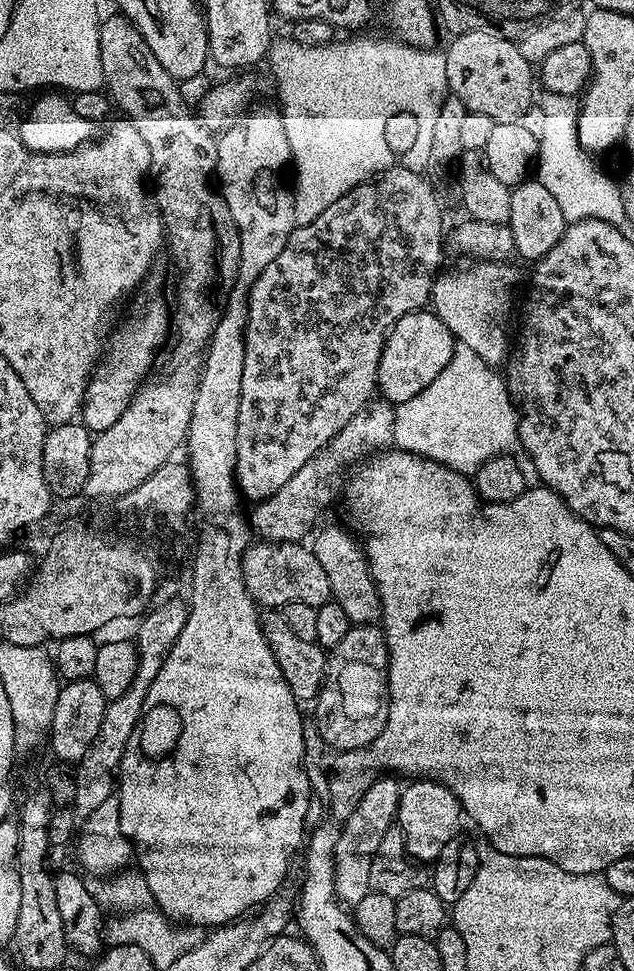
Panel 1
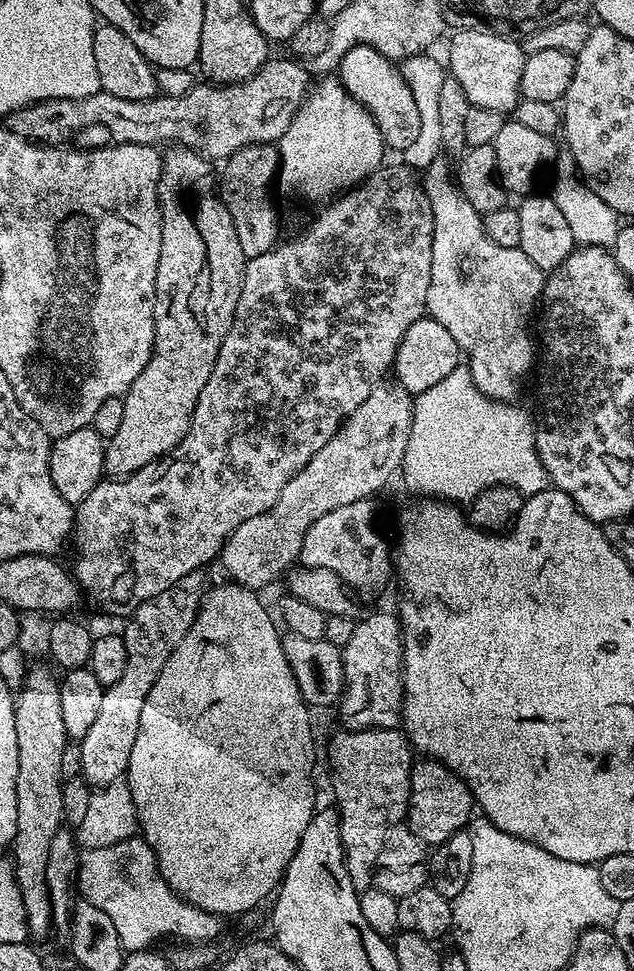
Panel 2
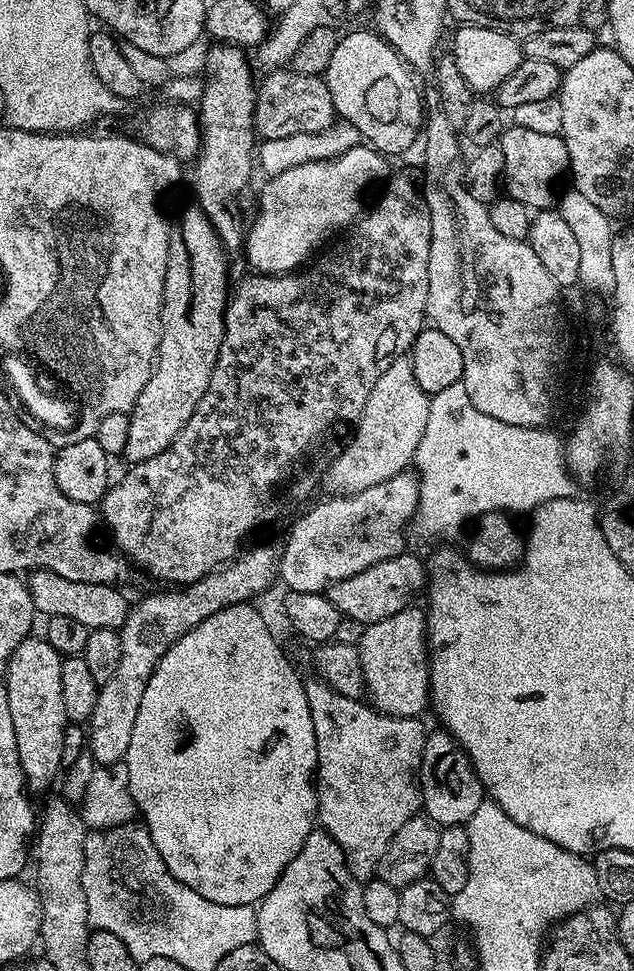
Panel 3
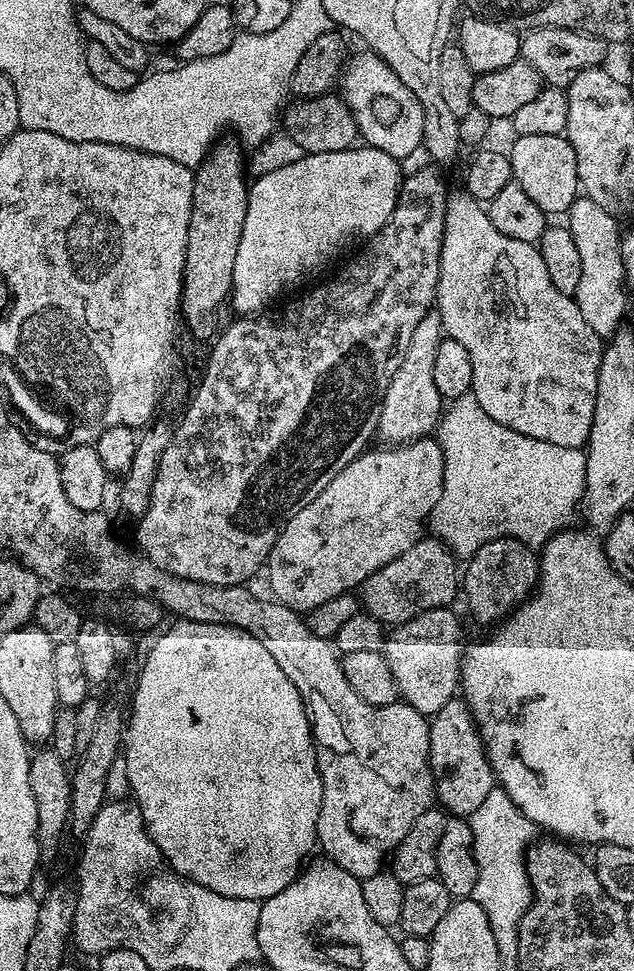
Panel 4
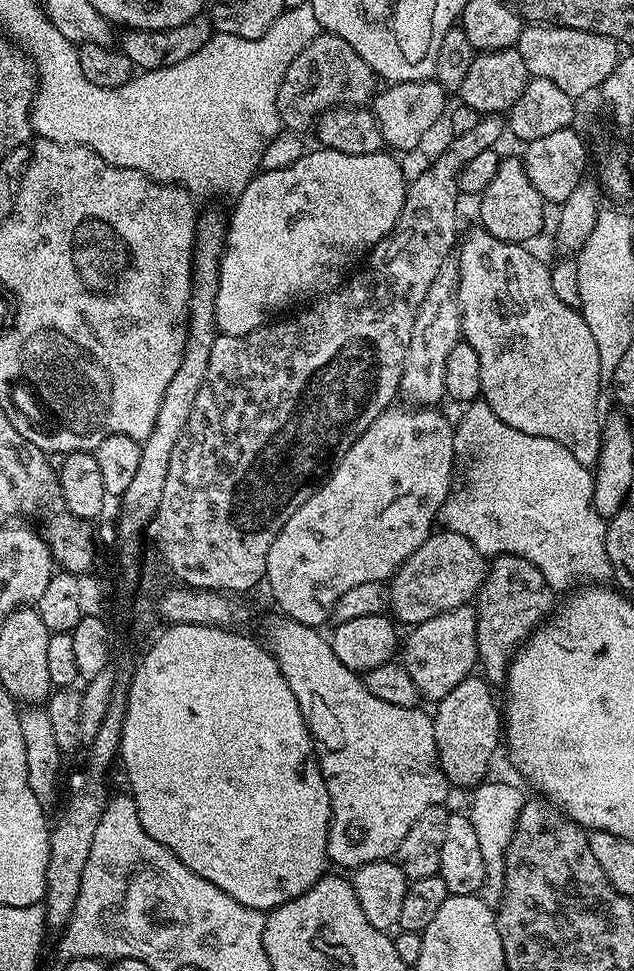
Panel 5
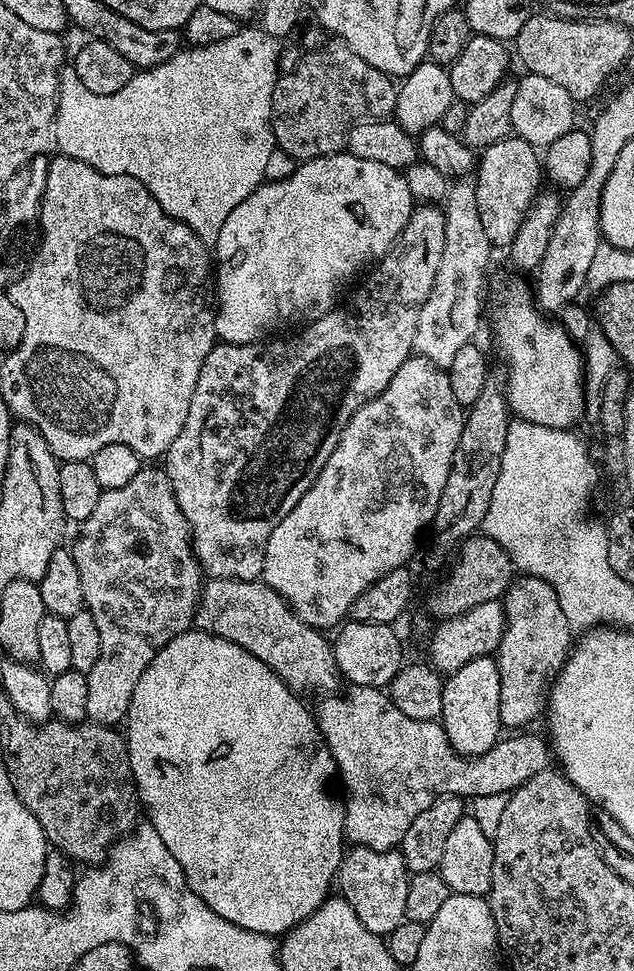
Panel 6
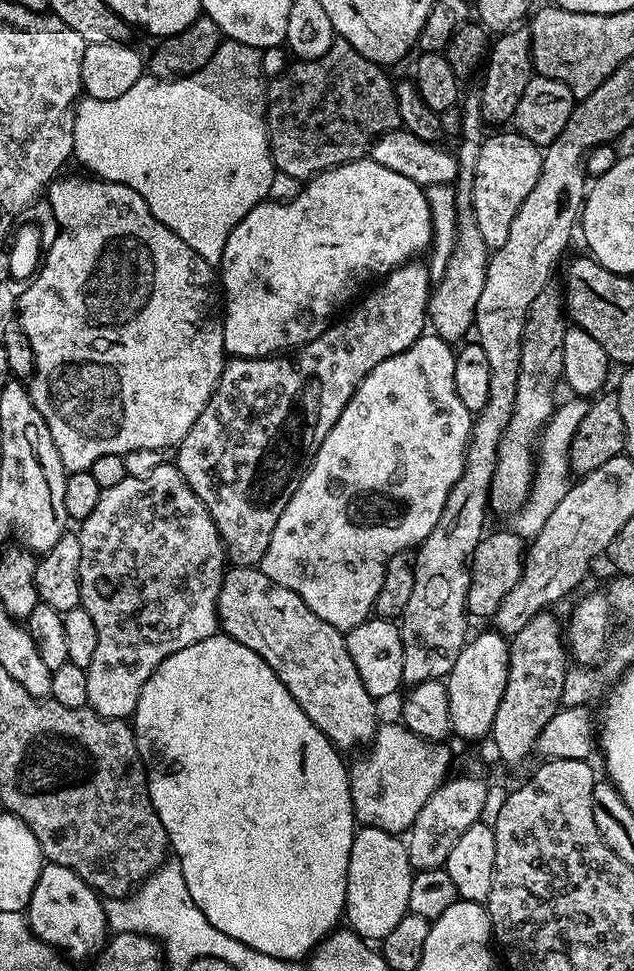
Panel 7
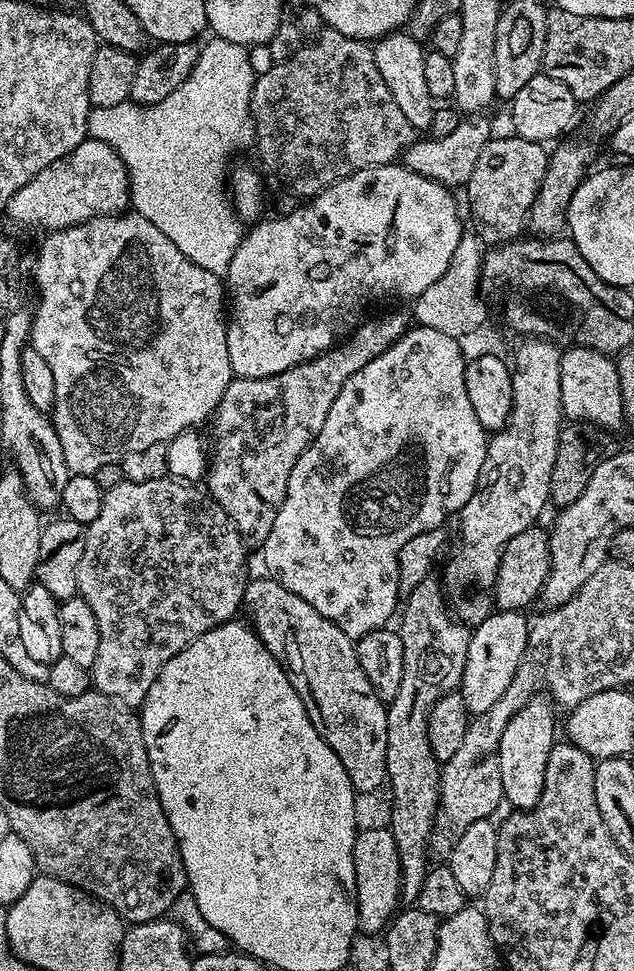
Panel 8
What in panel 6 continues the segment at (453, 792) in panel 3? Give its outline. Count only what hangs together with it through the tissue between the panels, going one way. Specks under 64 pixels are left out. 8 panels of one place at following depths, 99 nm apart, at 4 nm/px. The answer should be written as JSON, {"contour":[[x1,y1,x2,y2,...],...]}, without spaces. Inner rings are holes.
{"contour":[[492,656,474,658,444,680,442,690,442,714,439,721,444,725,450,746,460,756,481,756,495,746,502,736,498,714,500,679,498,666]]}

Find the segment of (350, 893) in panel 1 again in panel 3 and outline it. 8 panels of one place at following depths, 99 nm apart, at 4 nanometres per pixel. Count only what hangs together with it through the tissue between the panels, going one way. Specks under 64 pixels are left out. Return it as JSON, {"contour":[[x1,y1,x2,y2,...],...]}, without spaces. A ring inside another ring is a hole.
{"contour":[[319,678,311,679,304,680,304,689,314,718,314,779,318,824,338,842,344,852,344,861,348,864,350,874,354,874,356,880,367,882,376,876,376,862,382,858,382,854,386,854,390,838,394,838,398,829,421,811,418,773,426,728,420,725,419,719,410,716,386,716,367,703,338,694]]}

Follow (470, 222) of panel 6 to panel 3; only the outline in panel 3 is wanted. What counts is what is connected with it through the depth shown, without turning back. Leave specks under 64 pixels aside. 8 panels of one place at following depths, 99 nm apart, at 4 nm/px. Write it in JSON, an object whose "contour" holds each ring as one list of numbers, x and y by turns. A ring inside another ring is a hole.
{"contour":[[411,359,395,360,370,390,370,398,354,424,356,433,328,467,323,487,328,487,332,496,349,496,370,490,370,486,378,486,378,482,386,482,405,471,415,461,418,442,422,442,422,434,426,434,429,399,429,393,424,392,422,386,418,386,418,378,414,378]]}

